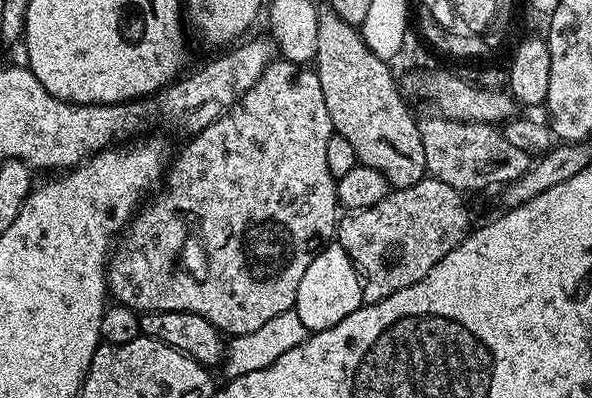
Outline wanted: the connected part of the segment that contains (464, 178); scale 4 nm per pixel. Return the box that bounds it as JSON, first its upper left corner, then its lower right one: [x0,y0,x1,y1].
[418,114,531,194]

